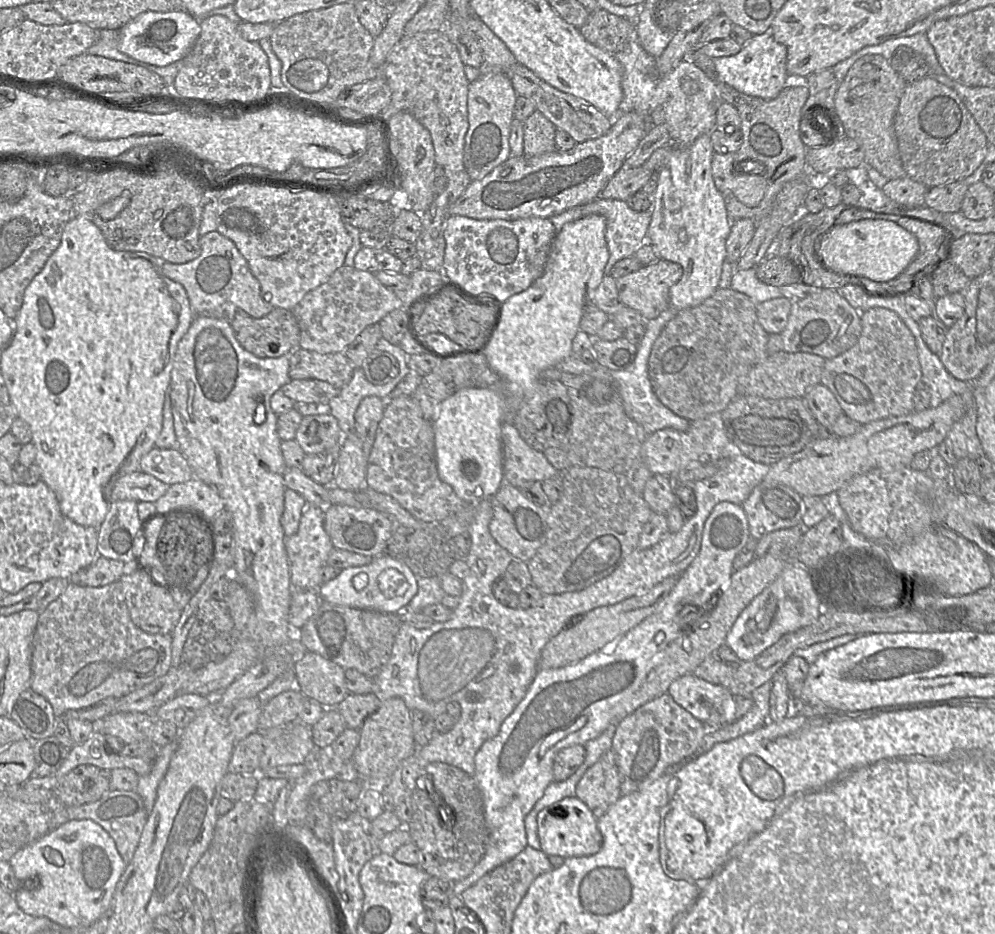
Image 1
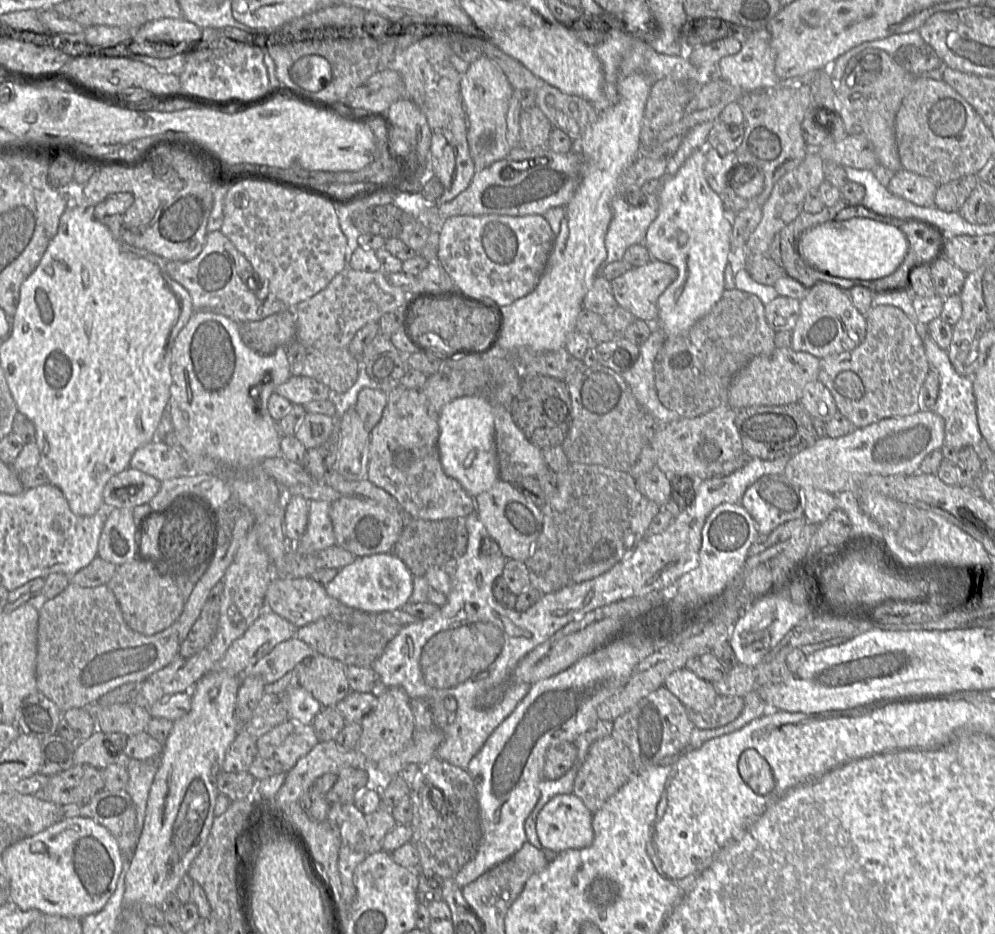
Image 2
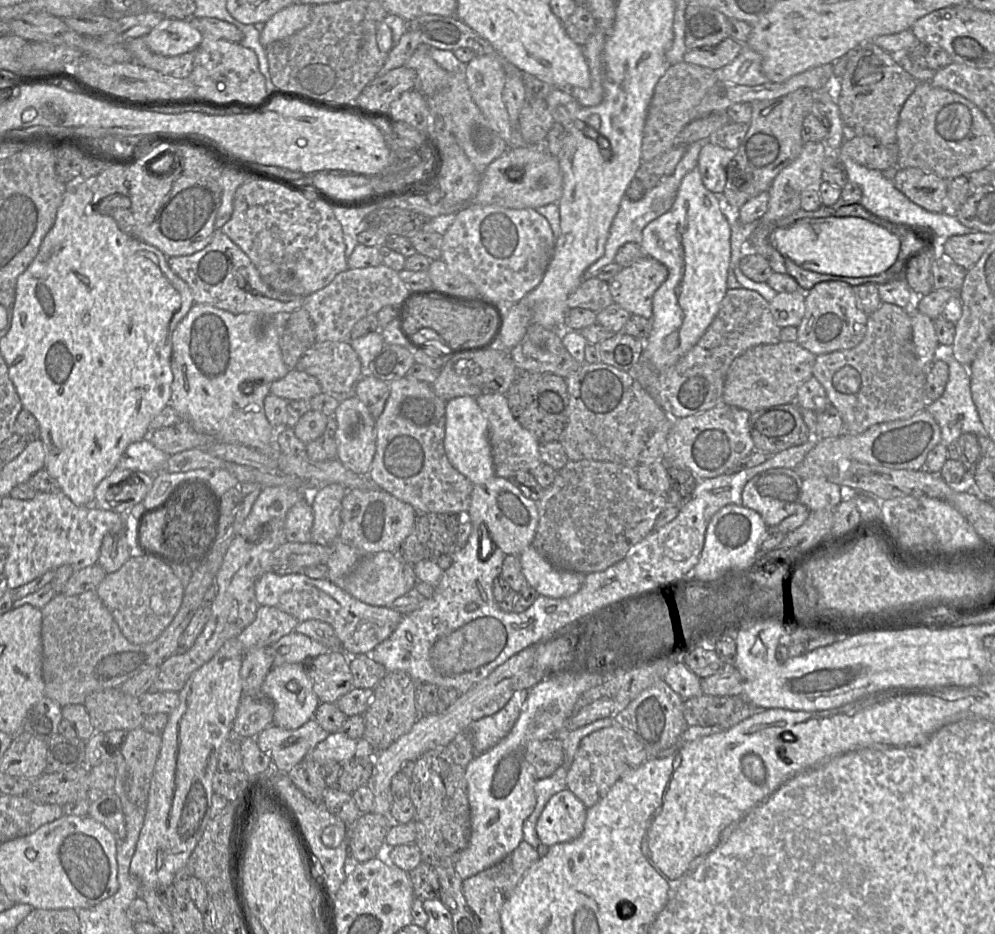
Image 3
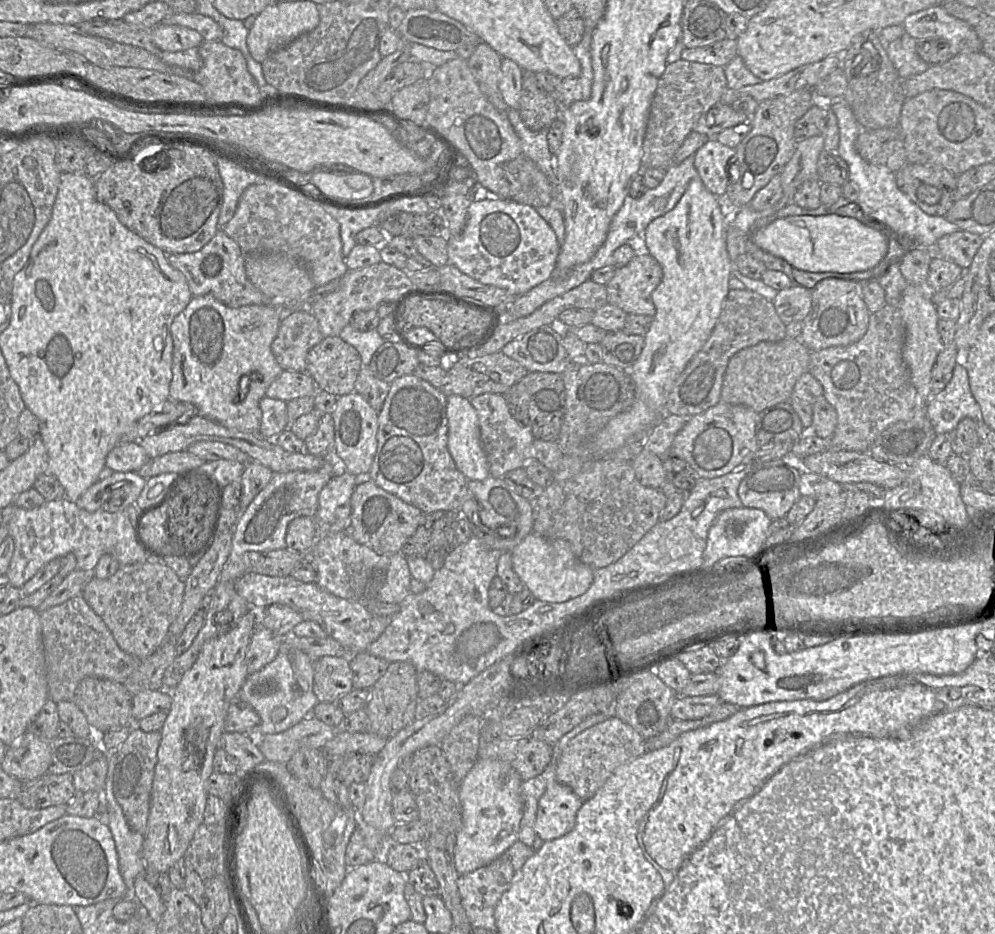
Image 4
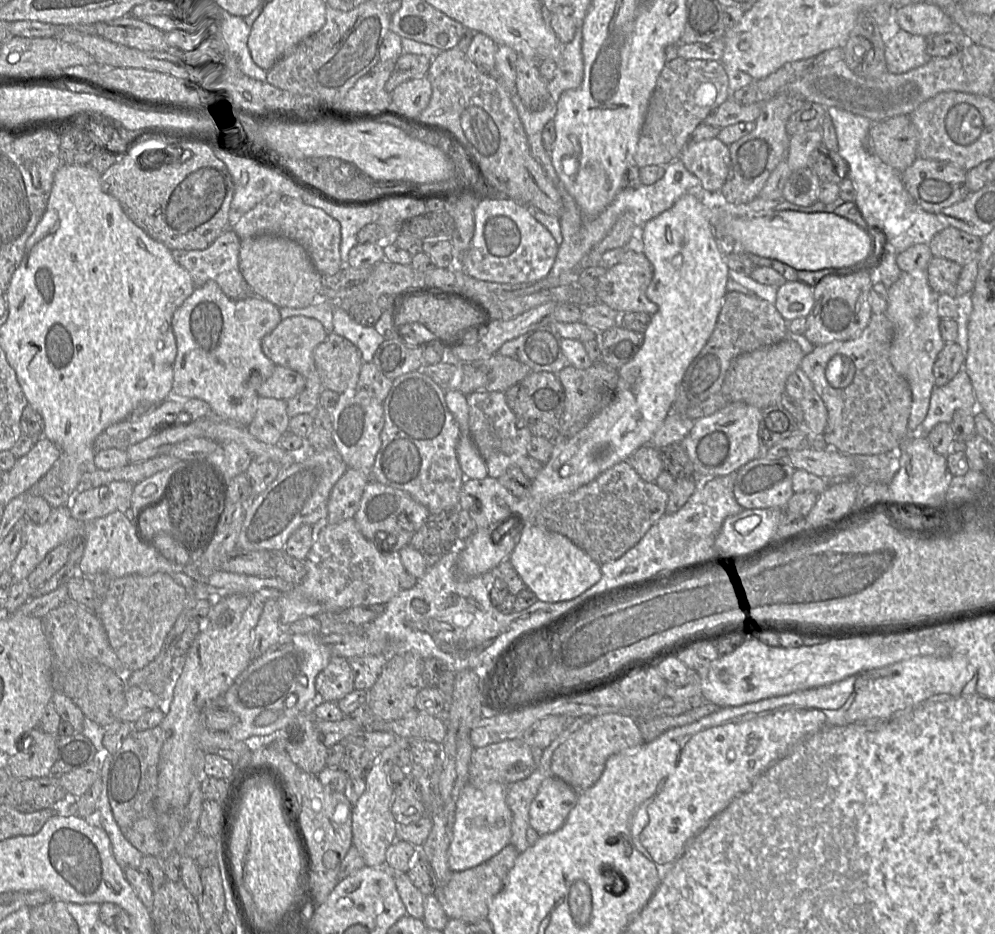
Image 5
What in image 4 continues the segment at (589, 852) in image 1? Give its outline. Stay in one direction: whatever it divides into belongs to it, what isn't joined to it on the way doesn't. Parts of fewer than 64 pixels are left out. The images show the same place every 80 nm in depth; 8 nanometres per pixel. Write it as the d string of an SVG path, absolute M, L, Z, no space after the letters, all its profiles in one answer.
M557 780L549 783L538 802L534 825L536 834L544 841L552 841L570 833L583 802Z

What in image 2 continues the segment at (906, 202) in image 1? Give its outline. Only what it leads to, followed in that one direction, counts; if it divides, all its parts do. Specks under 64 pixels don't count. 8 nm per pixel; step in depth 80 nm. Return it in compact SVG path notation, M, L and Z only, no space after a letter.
M900 169L890 180L888 190L918 206L934 206L934 198L939 185L914 172Z

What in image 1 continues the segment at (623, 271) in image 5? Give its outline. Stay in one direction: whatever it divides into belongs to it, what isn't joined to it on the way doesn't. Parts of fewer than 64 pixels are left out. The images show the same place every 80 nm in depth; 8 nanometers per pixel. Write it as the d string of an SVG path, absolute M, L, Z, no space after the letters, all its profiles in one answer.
M658 259L654 263L642 266L638 271L616 279L616 286L621 302L639 312L646 320L656 319L670 307L669 290L679 281L683 273L681 266L675 262Z

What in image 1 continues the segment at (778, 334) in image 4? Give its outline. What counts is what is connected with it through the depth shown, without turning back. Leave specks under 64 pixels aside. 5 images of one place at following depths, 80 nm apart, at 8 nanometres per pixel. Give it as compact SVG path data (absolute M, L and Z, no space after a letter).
M718 288L701 304L678 311L660 332L648 360L652 388L662 404L689 421L721 413L737 396L740 380L769 356L767 353L769 335L759 323L757 305L747 295L731 288Z

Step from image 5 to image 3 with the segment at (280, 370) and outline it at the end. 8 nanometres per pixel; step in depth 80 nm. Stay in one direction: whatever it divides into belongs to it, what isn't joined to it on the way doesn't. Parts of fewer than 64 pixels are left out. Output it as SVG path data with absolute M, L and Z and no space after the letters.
M294 368L281 379L272 382L269 393L293 401L310 400L321 392L317 378Z

